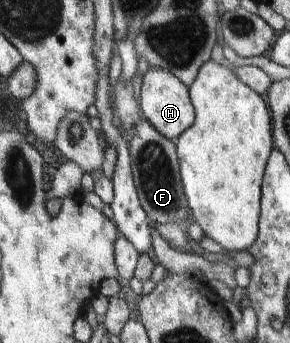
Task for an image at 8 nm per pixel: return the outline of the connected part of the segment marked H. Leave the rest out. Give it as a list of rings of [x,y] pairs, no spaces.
[[[150,67],[144,74],[139,110],[161,136],[172,141],[178,139],[195,122],[195,111],[189,98],[189,89],[178,78],[161,69]]]

